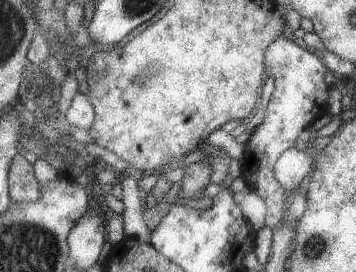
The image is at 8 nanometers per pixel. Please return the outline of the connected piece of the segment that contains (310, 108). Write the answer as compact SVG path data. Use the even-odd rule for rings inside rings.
M281 36L266 49L266 75L272 76L275 89L266 109L265 119L255 128L249 138L242 158L242 175L248 180L250 188L260 194L268 204L268 214L272 218L284 218L289 192L276 177L275 165L284 152L295 148L298 136L312 127L321 116L328 114L328 88L326 84L326 64L310 50L298 46L294 39Z

